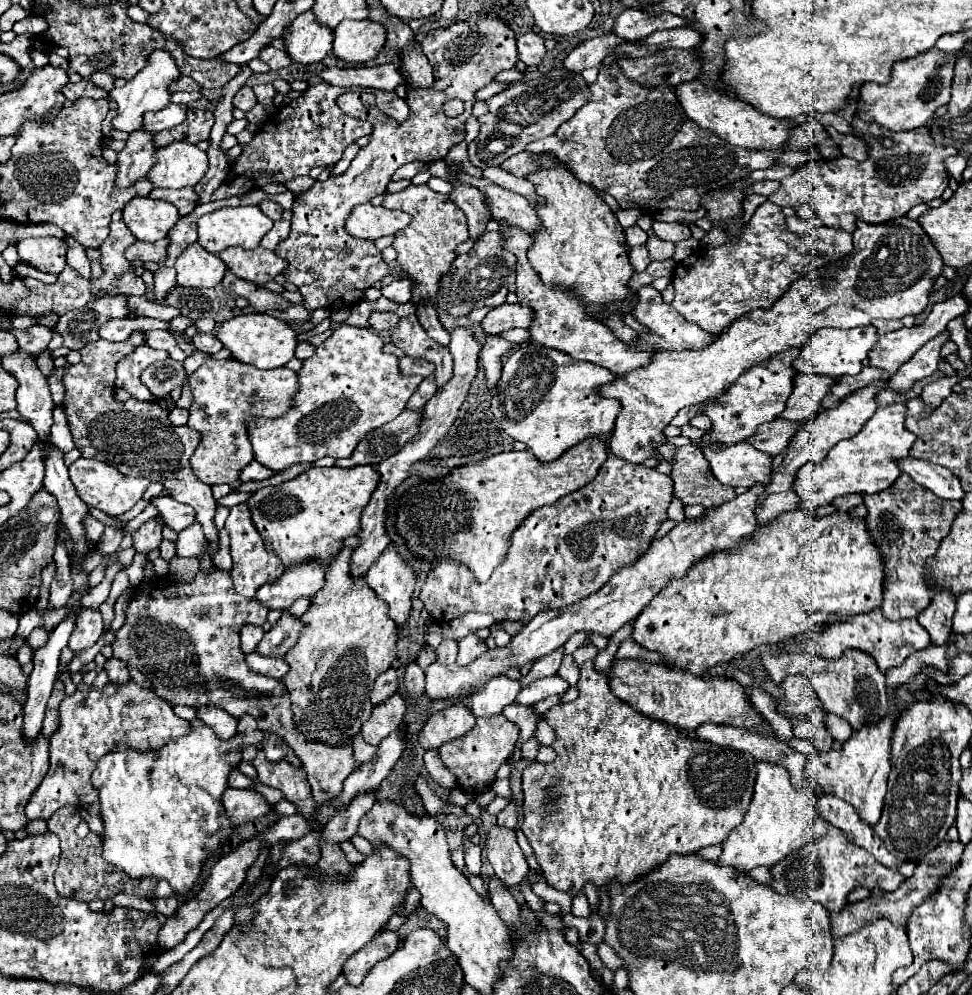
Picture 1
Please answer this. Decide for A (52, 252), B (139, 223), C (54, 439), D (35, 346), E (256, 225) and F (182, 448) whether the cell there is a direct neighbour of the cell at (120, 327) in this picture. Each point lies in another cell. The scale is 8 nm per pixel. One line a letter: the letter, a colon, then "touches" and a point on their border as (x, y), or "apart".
A: apart
B: apart
C: apart
D: apart
E: apart
F: touches (122, 340)

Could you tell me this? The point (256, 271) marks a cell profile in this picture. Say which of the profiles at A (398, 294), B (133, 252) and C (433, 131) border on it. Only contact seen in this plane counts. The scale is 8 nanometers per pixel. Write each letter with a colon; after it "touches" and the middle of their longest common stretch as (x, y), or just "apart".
A: apart
B: apart
C: touches (283, 258)

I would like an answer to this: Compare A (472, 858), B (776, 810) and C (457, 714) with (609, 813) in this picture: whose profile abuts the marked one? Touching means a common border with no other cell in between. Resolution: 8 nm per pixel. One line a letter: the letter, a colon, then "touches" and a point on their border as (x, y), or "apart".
A: apart
B: touches (749, 803)
C: apart

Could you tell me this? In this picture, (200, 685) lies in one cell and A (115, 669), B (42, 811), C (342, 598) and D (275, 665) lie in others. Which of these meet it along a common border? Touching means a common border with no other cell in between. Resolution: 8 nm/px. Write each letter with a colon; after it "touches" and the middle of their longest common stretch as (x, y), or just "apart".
A: touches (121, 660)
B: touches (161, 697)
C: touches (296, 724)
D: touches (258, 672)

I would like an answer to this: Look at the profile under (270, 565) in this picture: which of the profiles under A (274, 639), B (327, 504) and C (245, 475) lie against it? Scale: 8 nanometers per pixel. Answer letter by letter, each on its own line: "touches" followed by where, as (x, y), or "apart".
A: apart
B: touches (260, 536)
C: apart

